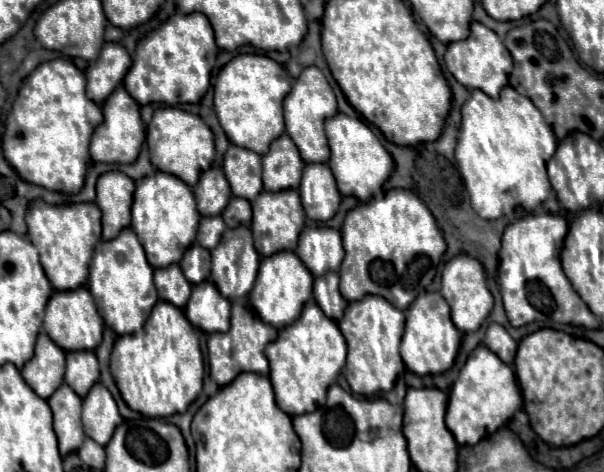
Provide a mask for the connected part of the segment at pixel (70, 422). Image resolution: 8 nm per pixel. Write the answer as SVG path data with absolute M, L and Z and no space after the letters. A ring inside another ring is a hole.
M62 384L50 398L48 406L54 414L54 432L58 436L60 454L66 456L70 452L76 452L84 440L84 430L80 422L82 412L82 400L68 388L68 384Z

